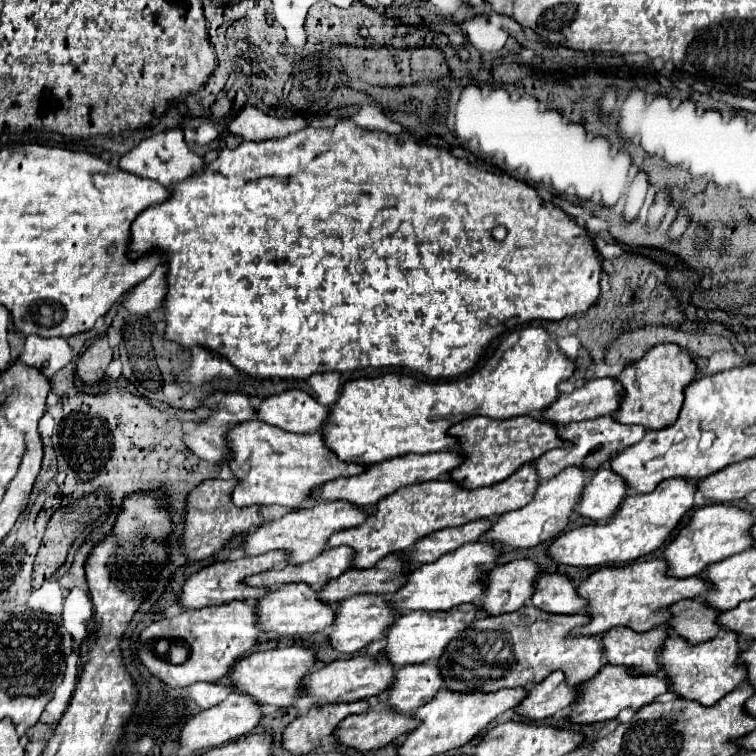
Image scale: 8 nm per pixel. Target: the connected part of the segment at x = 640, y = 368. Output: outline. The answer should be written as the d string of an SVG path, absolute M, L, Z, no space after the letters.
M659 344L617 376L617 380L625 384L627 394L623 396L621 408L613 414L613 418L623 424L641 424L647 430L661 430L673 426L685 400L685 388L695 378L697 364L689 356L689 352L677 348L677 344Z

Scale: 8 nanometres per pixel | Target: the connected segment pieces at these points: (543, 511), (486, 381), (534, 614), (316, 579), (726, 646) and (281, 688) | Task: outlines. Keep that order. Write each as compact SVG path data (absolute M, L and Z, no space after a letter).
M567 468L561 474L557 474L555 478L541 482L541 486L535 492L535 498L527 506L499 516L497 522L493 524L493 528L485 534L485 538L493 540L501 546L509 544L515 548L531 548L541 542L557 538L567 528L571 514L575 514L573 508L577 508L577 500L581 498L581 486L585 486L585 480L589 480L589 476L593 476L593 472L597 472L597 470Z
M529 326L503 338L497 350L493 352L493 356L489 356L489 360L483 362L469 376L461 376L455 380L441 380L441 382L421 382L415 378L407 378L407 374L357 378L357 380L345 382L337 404L331 408L319 404L305 390L285 390L277 396L263 400L257 406L257 418L267 424L275 424L287 432L297 432L297 434L311 434L311 432L323 430L325 444L339 456L339 460L355 462L355 464L375 464L375 462L391 460L391 458L413 454L413 452L425 454L425 452L453 450L457 446L457 438L449 434L449 428L469 416L487 416L495 420L513 418L521 414L541 416L561 394L559 384L569 380L575 374L575 370L577 370L577 364L569 360L557 348L555 338L543 326Z
M531 604L523 608L475 620L473 626L453 640L439 658L445 688L455 692L497 692L501 688L531 688L541 684L549 672L563 670L567 684L581 684L603 668L601 636L573 636L571 630L589 624L589 614L551 614Z
M335 546L325 550L311 562L297 566L287 564L281 570L267 570L257 576L249 576L245 582L251 586L265 586L265 588L275 588L277 584L287 584L287 582L307 582L309 586L319 590L329 580L341 576L341 572L353 568L353 556L355 556L353 548Z
M719 632L719 636L701 644L689 644L687 640L671 636L665 642L661 664L681 698L697 700L705 706L711 706L747 680L747 668L741 660L741 654L741 640L737 640L733 632Z
M295 644L281 650L265 650L265 652L253 652L245 656L231 670L229 678L241 692L251 694L259 704L273 704L273 706L287 708L301 698L301 680L305 680L309 668L313 668L317 662L319 658L313 646Z

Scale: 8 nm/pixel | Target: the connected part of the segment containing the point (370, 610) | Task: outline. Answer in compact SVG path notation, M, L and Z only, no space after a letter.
M369 594L351 596L339 602L335 610L335 622L333 622L329 640L335 650L355 654L355 652L361 652L369 642L385 638L385 628L389 628L393 620L397 620L397 616L389 612L389 604L385 604L385 596L369 596Z

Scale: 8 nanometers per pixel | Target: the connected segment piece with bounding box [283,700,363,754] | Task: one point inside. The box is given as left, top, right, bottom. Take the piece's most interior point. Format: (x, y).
(303, 735)

